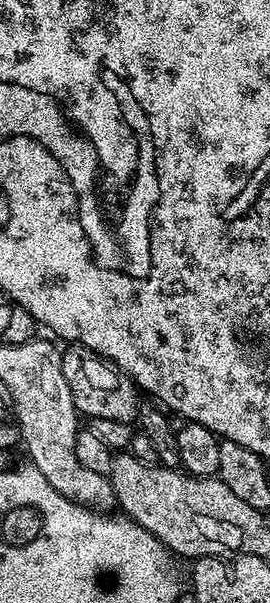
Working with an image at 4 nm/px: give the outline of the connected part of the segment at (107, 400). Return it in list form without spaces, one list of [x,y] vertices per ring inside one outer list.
[[[69,344],[61,350],[63,376],[67,379],[67,388],[71,388],[71,396],[75,400],[78,415],[86,419],[102,418],[103,420],[119,420],[132,423],[139,414],[139,387],[128,374],[107,358],[101,357],[97,351]]]

